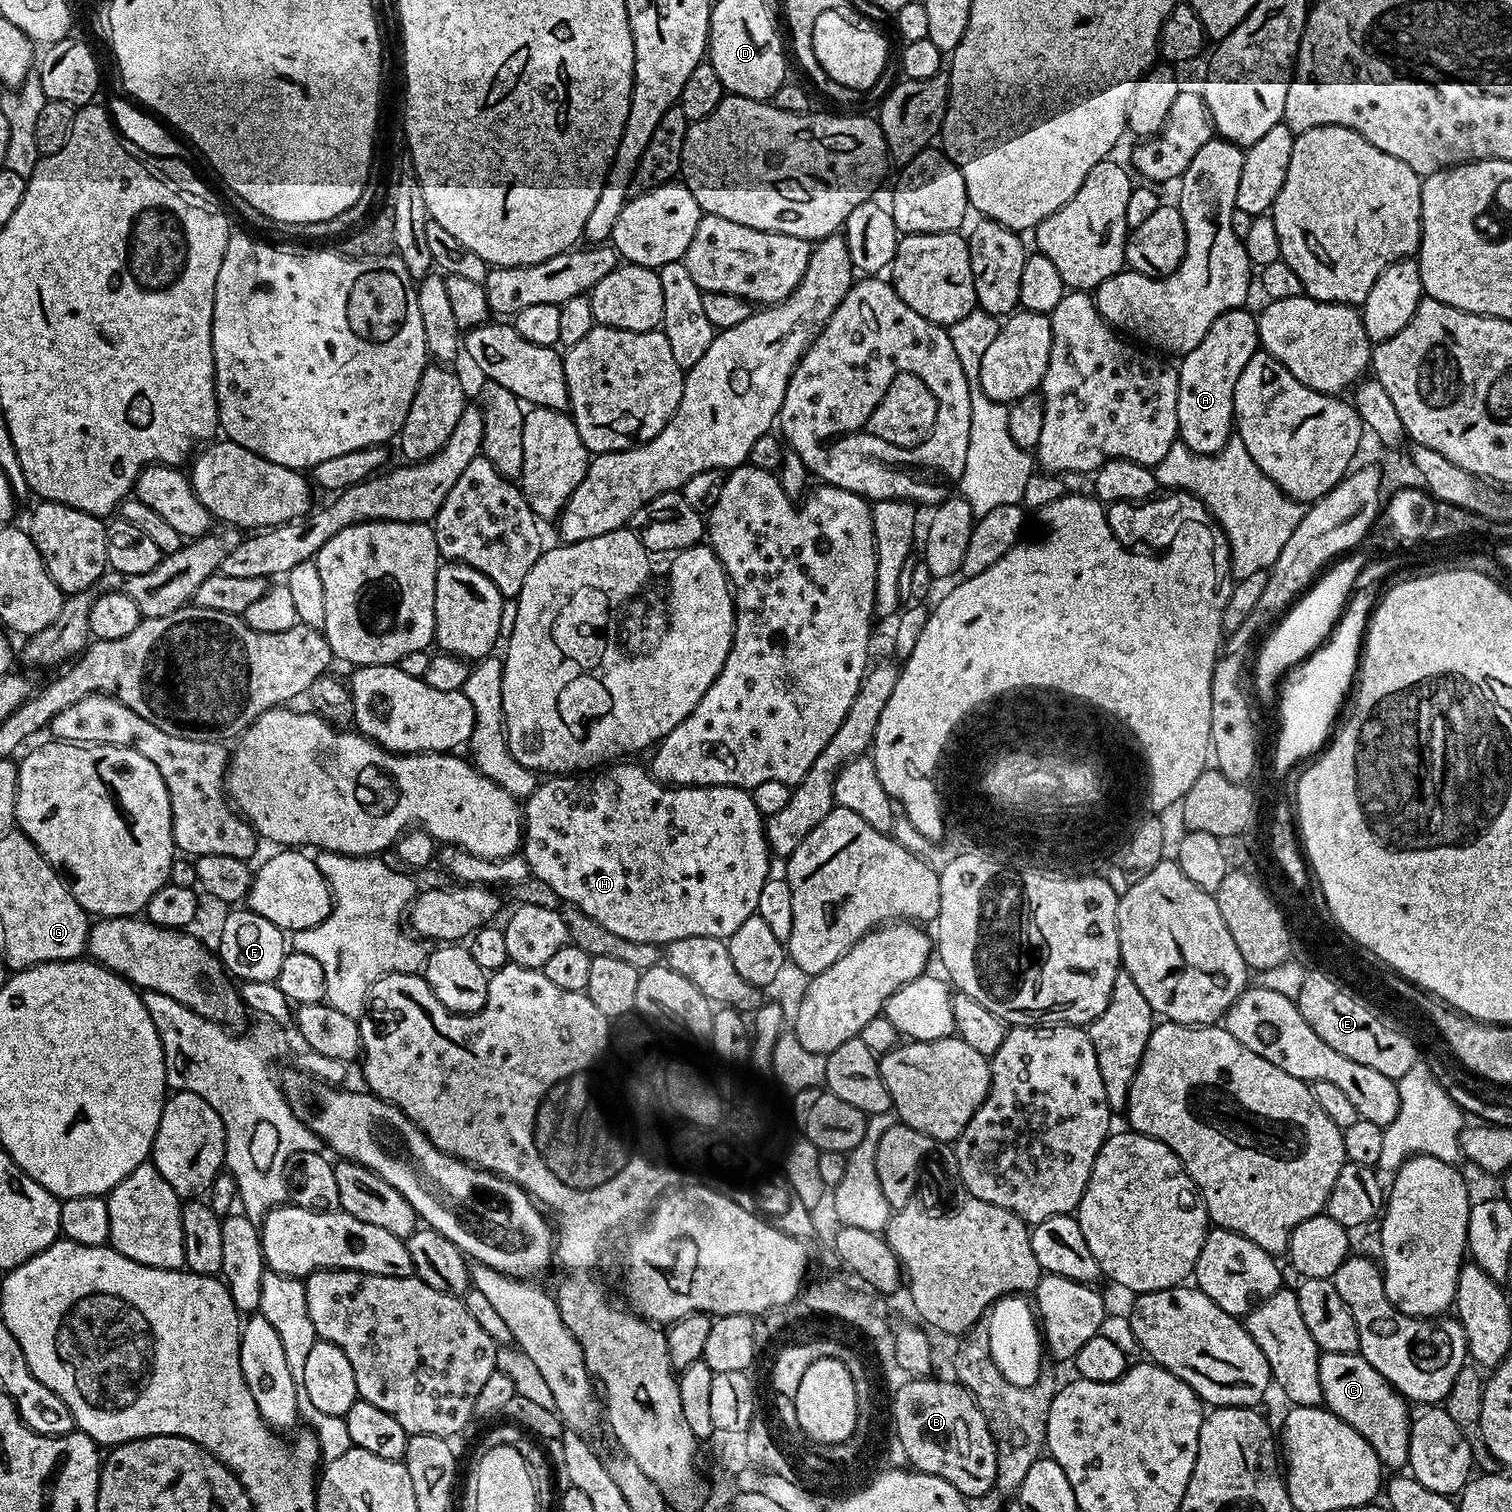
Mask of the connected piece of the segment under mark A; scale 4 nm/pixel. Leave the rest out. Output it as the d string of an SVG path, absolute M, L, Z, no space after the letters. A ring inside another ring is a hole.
M1247 307L1235 308L1218 318L1214 318L1214 326L1206 330L1206 338L1194 346L1194 350L1183 353L1179 361L1178 371L1178 440L1186 445L1191 452L1197 452L1203 456L1213 456L1218 450L1226 446L1228 437L1234 432L1234 386L1238 386L1238 374L1246 370L1246 362L1260 348L1260 335L1256 325L1256 316L1248 313Z

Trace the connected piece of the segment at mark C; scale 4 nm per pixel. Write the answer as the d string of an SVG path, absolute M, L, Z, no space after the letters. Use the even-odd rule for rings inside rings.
M1321 1352L1318 1362L1318 1378L1322 1382L1323 1407L1334 1413L1342 1422L1354 1426L1378 1454L1385 1469L1404 1470L1408 1468L1410 1454L1410 1430L1413 1417L1408 1416L1409 1401L1393 1388L1382 1374L1359 1352L1334 1354Z

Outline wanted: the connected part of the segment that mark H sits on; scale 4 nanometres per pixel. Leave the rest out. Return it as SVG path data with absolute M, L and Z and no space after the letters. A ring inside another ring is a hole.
M612 762L607 766L601 767L599 770L589 771L587 774L549 775L547 778L541 779L539 783L537 783L536 789L526 797L522 804L522 815L524 818L522 853L526 862L529 863L532 876L535 877L535 879L546 882L546 886L550 886L550 890L554 890L554 894L558 894L563 903L572 904L578 910L582 910L590 918L594 918L594 920L602 926L606 926L606 930L610 930L612 934L618 934L620 938L630 938L630 942L646 942L647 944L666 946L678 938L690 938L691 936L709 936L710 938L718 938L719 940L727 941L728 937L734 934L734 930L738 930L738 926L742 926L742 922L746 922L746 918L756 915L758 894L762 894L762 886L770 879L770 872L768 872L768 856L770 857L770 849L766 835L766 820L765 817L760 815L758 806L754 804L751 791L735 788L734 786L710 786L709 784L701 784L699 786L665 786L652 775L651 771L649 771L645 765L643 768L640 764L620 763L624 762Z

